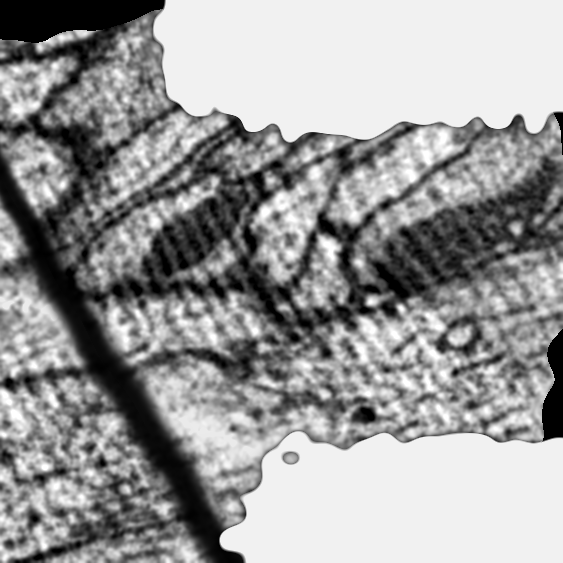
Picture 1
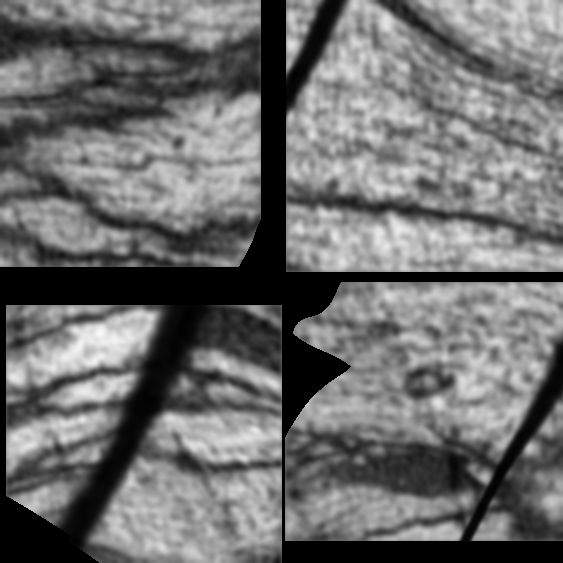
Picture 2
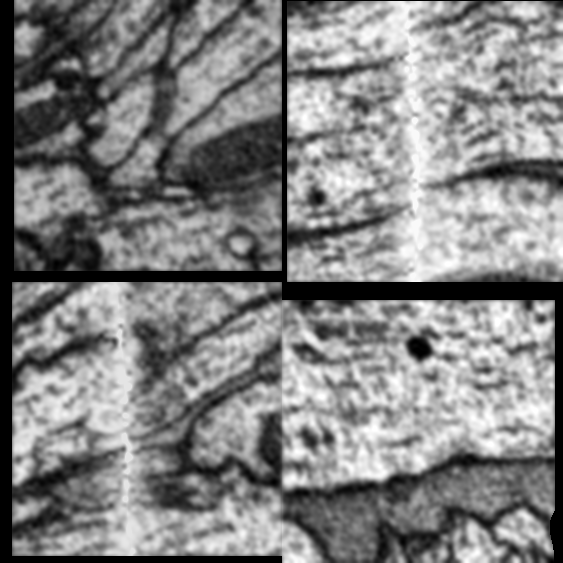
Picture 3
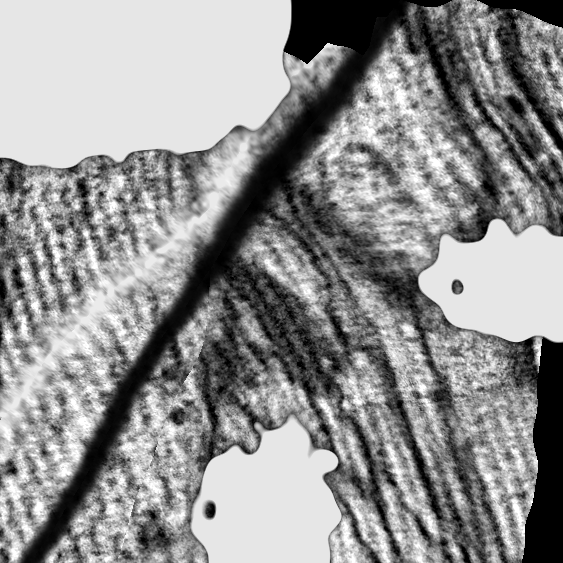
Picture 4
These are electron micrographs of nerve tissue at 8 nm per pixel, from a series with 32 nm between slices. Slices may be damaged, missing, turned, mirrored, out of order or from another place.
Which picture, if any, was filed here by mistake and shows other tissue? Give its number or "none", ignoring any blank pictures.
none

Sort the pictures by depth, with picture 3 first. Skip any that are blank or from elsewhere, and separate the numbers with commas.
3, 1, 2, 4

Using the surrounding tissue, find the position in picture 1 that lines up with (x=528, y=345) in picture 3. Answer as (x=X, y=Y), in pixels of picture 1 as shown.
(x=475, y=388)

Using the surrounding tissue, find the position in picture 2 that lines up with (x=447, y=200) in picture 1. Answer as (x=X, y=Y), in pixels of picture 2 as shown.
(x=394, y=500)

